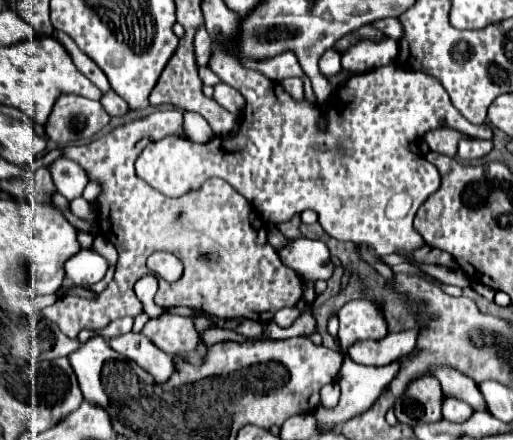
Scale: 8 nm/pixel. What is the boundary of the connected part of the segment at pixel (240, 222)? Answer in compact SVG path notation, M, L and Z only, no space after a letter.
M162 110L152 112L146 118L128 122L124 126L114 128L110 134L86 144L86 146L62 146L60 158L68 158L78 162L90 182L100 184L100 194L96 198L98 204L98 224L100 234L110 240L118 250L118 266L114 272L114 284L108 284L106 290L96 300L82 300L72 296L62 296L52 306L44 308L42 314L50 322L58 324L58 328L68 336L76 338L80 330L98 330L110 324L116 318L122 316L136 316L142 312L140 300L134 294L134 282L148 274L146 258L156 250L166 250L178 256L184 262L184 274L176 282L158 280L160 288L154 298L158 306L192 306L204 310L204 314L218 316L218 318L234 318L242 316L248 320L258 320L262 324L272 322L274 314L282 308L294 308L302 298L302 286L304 282L298 278L294 270L286 270L286 266L280 262L276 250L268 242L268 230L266 222L254 225L248 218L248 202L222 178L208 178L200 190L190 192L180 198L168 198L148 186L144 180L136 178L134 162L138 154L144 150L144 146L156 138L164 138L168 134L174 134L178 130L184 130L184 116L180 110Z

